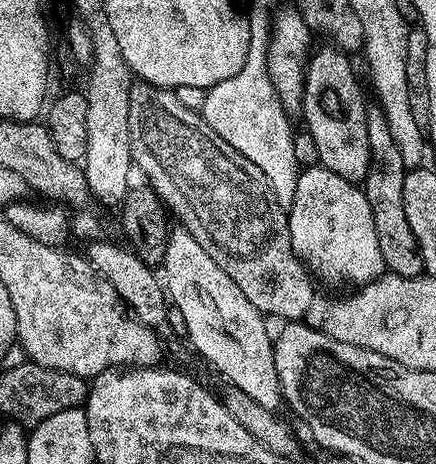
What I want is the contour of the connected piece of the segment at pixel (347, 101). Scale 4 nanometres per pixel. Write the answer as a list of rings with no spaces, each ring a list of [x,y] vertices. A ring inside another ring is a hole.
[[[325,44],[322,50],[314,49],[309,56],[309,62],[305,66],[305,91],[301,101],[301,114],[305,118],[304,129],[315,140],[315,152],[320,165],[335,172],[335,176],[343,176],[343,180],[354,184],[364,183],[369,171],[371,150],[367,144],[367,120],[365,111],[367,101],[361,86],[357,83],[357,74],[349,63],[350,55],[346,51],[337,49],[332,44]]]

